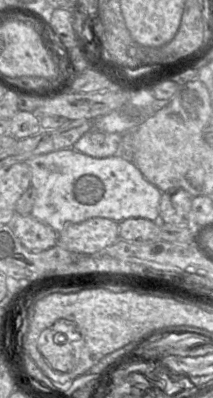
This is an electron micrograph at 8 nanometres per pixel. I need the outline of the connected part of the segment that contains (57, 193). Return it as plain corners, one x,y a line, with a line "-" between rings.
73,148
53,151
25,161
31,170
36,199
31,216
57,233
66,226
100,217
121,222
129,218
159,220
162,192
151,184
138,167
120,156
93,158

